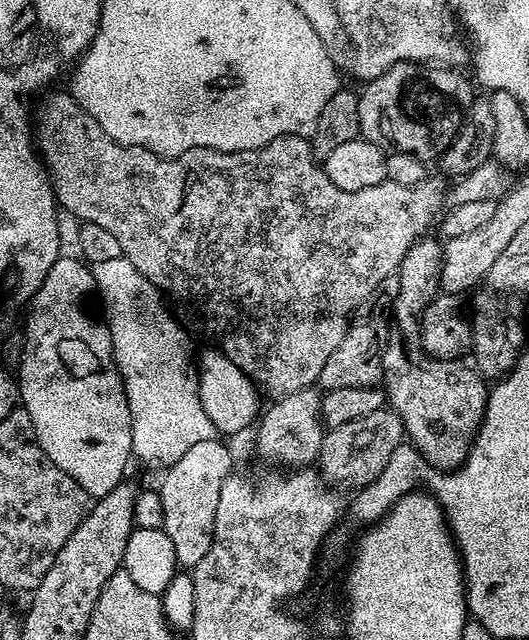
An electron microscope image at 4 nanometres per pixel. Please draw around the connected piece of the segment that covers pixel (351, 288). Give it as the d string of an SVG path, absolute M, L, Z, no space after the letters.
M48 92L39 110L33 113L33 137L37 142L37 152L42 160L47 176L51 178L51 188L55 190L55 200L63 205L83 223L97 223L97 227L105 227L121 243L123 256L127 257L139 271L151 280L164 294L172 293L175 297L184 297L199 308L207 325L223 340L222 348L231 351L236 362L248 361L245 372L260 390L275 393L276 398L289 395L293 391L312 388L318 382L325 363L329 363L329 355L337 351L341 339L345 335L349 318L358 309L362 301L367 300L383 280L398 270L407 248L418 240L427 230L427 224L440 216L439 207L445 203L445 185L442 176L428 175L414 183L404 183L399 179L388 179L377 183L377 187L365 187L365 191L341 191L333 179L323 170L317 160L311 143L305 137L278 137L256 149L245 151L221 151L197 147L185 151L176 157L158 157L136 145L122 145L111 140L101 131L101 127L87 114L86 108L79 105L67 93Z

